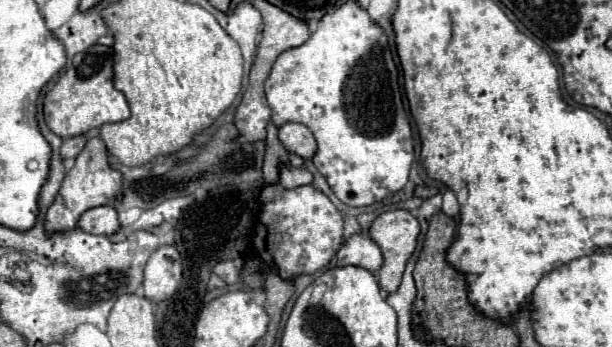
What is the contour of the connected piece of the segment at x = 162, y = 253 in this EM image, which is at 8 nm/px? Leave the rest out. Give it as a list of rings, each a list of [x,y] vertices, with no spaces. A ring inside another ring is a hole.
[[[158,248],[144,270],[144,296],[152,302],[164,302],[170,298],[182,280],[180,256],[174,256],[174,248]]]

